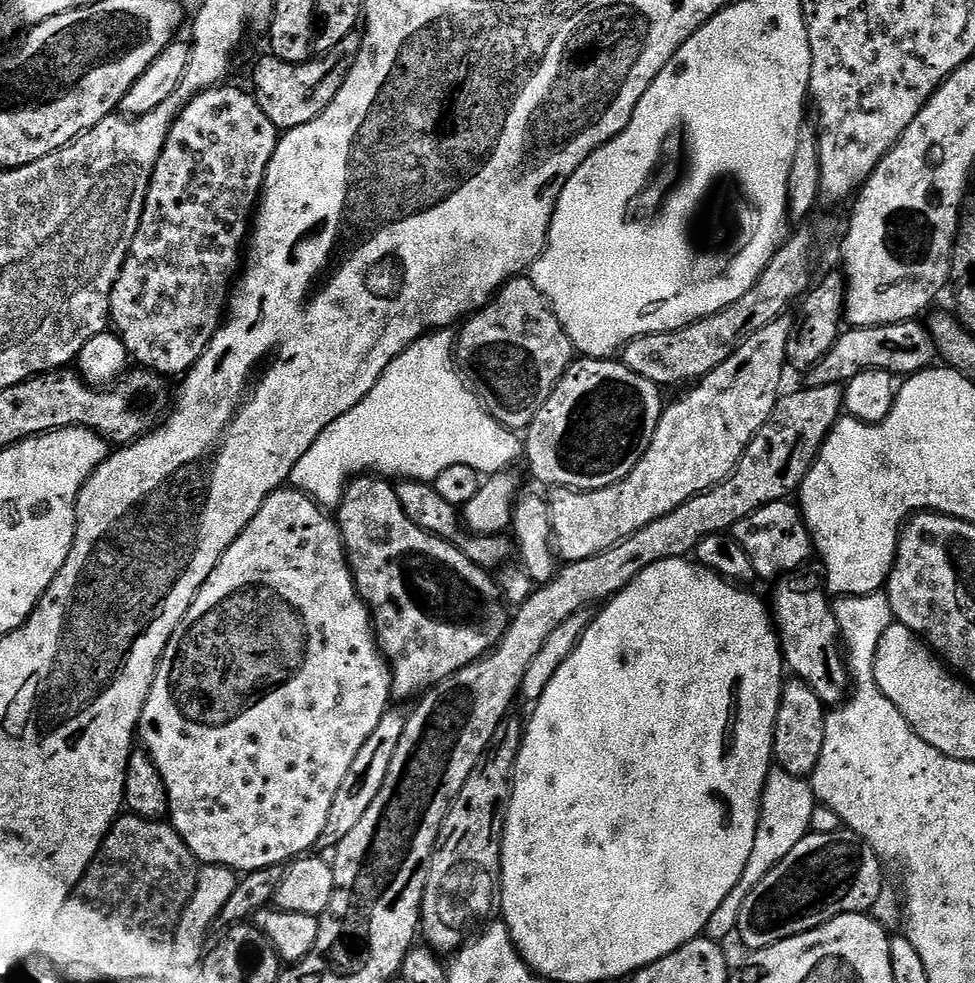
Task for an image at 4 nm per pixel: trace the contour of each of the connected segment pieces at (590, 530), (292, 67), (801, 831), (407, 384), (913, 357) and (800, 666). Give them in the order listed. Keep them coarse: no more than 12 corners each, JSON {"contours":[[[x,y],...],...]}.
{"contours":[[[793,317],[665,407],[638,466],[551,489],[561,561],[669,516],[770,418]],[[360,36],[305,64],[265,54],[251,91],[277,130],[306,126],[342,90]],[[773,767],[746,870],[714,910],[707,939],[735,933],[750,890],[813,831],[805,777]],[[453,333],[398,354],[290,480],[332,510],[361,470],[507,472],[522,440],[458,371]],[[919,319],[849,327],[808,369],[809,388],[860,372],[896,378],[937,359]],[[812,576],[777,581],[787,671],[826,706],[850,692],[840,627]]]}

